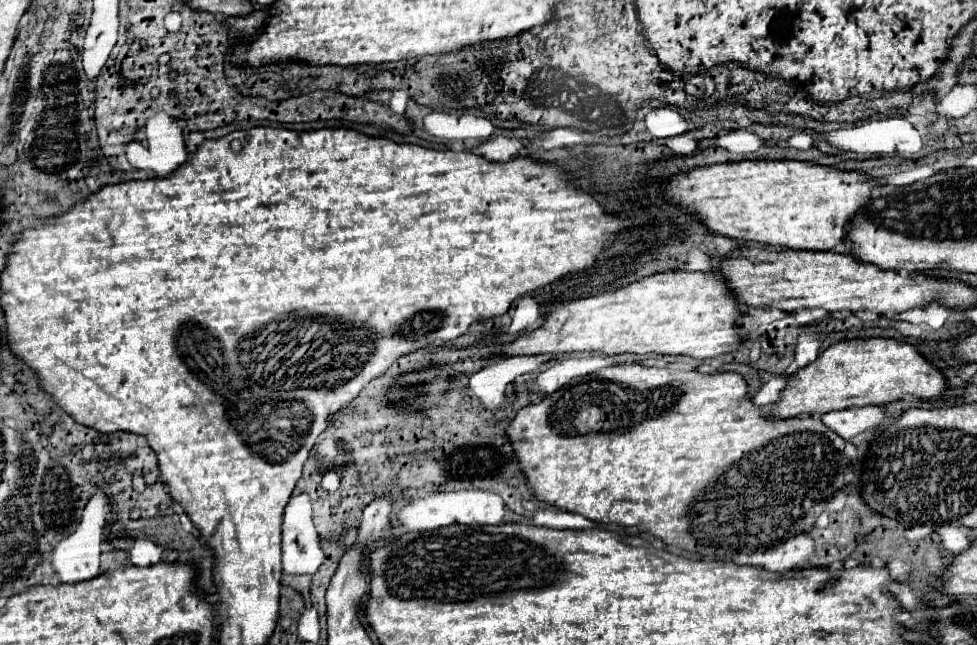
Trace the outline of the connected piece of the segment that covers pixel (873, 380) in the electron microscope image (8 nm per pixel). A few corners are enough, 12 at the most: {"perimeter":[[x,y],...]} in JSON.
{"perimeter":[[850,339],[792,373],[770,415],[940,399],[914,345]]}

